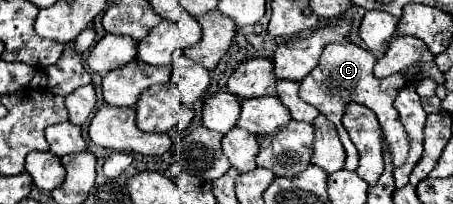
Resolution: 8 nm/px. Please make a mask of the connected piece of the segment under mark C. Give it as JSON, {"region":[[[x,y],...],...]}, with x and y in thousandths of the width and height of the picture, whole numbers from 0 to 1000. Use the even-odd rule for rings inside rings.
{"region":[[[728,211],[728,221],[715,230],[702,319],[662,407],[662,475],[675,505],[684,505],[689,525],[698,525],[728,593],[742,603],[742,623],[751,642],[755,711],[764,730],[764,809],[759,809],[759,828],[768,828],[768,838],[786,838],[786,819],[790,819],[790,740],[781,730],[777,691],[768,681],[768,662],[764,662],[764,642],[755,623],[759,525],[773,495],[799,505],[799,515],[817,525],[830,554],[839,623],[843,623],[843,652],[852,672],[857,740],[861,740],[870,819],[883,819],[896,789],[901,740],[905,740],[905,701],[901,701],[896,642],[892,642],[887,603],[879,593],[879,544],[870,534],[865,505],[870,505],[870,466],[879,466],[879,446],[887,426],[896,426],[896,407],[905,407],[905,377],[923,358],[927,319],[905,328],[905,348],[887,348],[887,368],[865,368],[861,387],[830,387],[826,358],[821,358],[821,328],[826,328],[826,270],[812,240],[804,240],[795,221],[781,221],[781,211],[764,211],[764,221],[759,211]]]}

